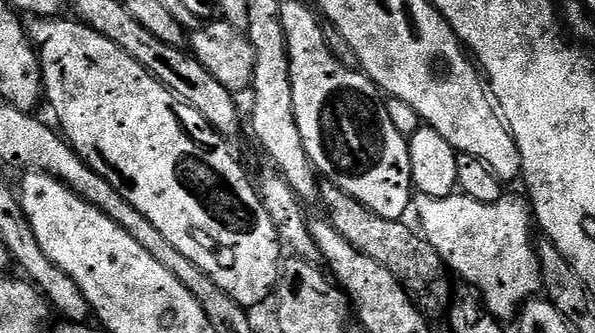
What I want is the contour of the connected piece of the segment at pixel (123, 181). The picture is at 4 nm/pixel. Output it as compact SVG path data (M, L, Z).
M39 18L32 23L35 25L32 26L31 30L29 28L30 39L35 44L36 42L43 44L37 48L38 71L41 73L41 92L45 100L51 103L52 110L55 111L56 121L54 120L54 123L57 125L58 131L62 133L67 143L75 149L75 153L94 172L101 174L101 178L105 178L105 182L109 182L109 186L113 186L113 190L117 190L117 194L121 194L121 198L125 198L125 202L129 202L129 206L133 206L141 214L145 214L145 218L149 218L149 222L153 222L153 226L157 226L157 230L161 232L165 242L169 242L169 246L173 246L173 250L177 250L185 258L189 258L189 262L193 262L193 266L201 269L210 280L217 282L217 286L221 286L221 290L225 290L225 294L229 294L229 298L233 298L233 302L237 302L248 310L254 309L254 304L261 303L266 296L268 299L276 287L277 265L281 260L281 255L279 256L281 244L277 239L276 229L271 225L269 217L265 215L260 201L257 199L256 191L247 186L247 178L243 174L242 168L231 157L230 150L223 145L226 144L224 137L220 136L215 129L209 128L197 110L185 106L180 100L171 96L169 90L165 90L165 86L158 84L139 63L133 58L129 58L129 54L125 54L125 50L121 50L113 42L109 42L109 38L97 34L82 22L76 22L74 19L71 19L72 21L63 19Z

